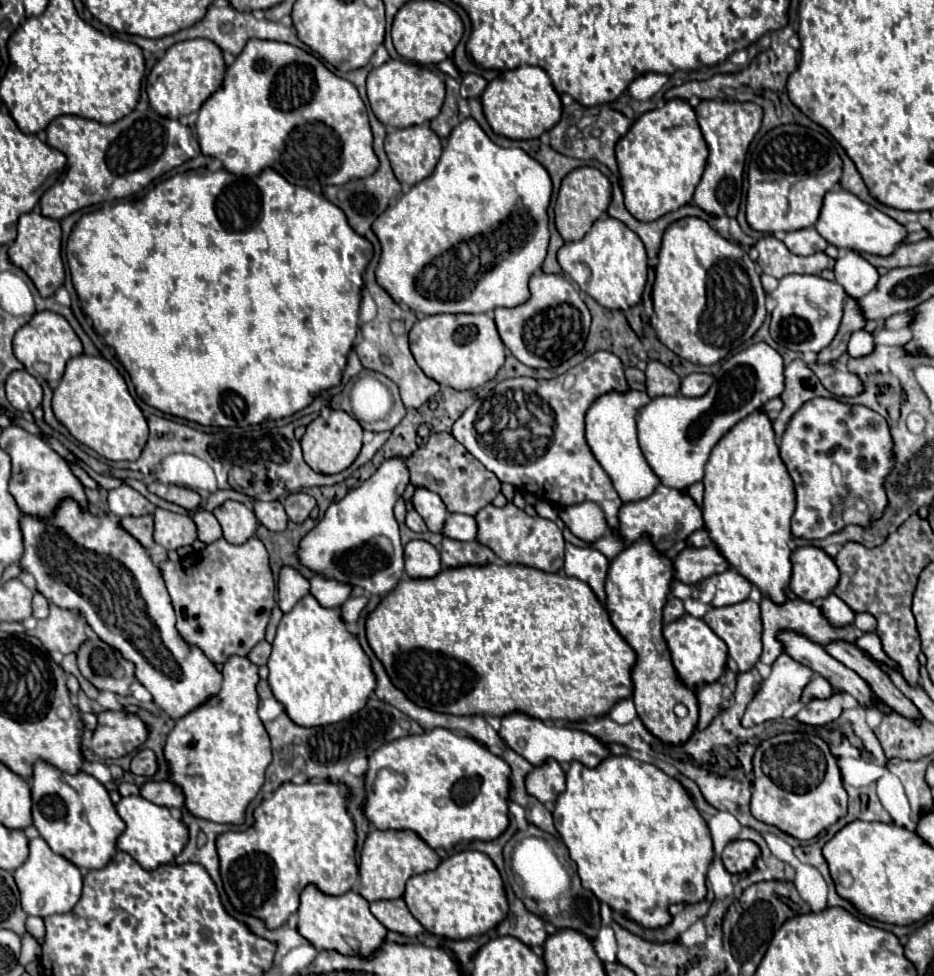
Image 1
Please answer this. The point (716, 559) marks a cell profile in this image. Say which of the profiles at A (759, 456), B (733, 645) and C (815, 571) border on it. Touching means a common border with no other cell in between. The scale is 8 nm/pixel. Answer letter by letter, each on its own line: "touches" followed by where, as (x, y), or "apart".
A: touches (722, 555)
B: apart
C: apart

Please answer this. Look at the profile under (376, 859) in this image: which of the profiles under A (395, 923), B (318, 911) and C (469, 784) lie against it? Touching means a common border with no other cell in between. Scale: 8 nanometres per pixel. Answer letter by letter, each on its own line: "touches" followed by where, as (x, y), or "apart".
A: touches (385, 899)
B: touches (362, 895)
C: touches (411, 831)

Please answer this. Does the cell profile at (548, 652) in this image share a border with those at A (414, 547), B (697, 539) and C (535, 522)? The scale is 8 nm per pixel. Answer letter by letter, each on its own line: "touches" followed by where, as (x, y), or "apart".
A: touches (424, 577)
B: apart
C: touches (530, 566)

